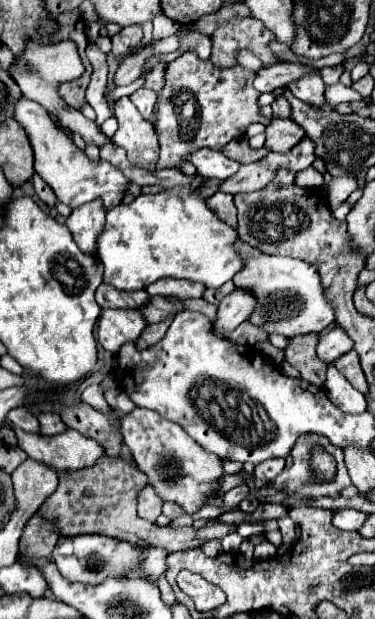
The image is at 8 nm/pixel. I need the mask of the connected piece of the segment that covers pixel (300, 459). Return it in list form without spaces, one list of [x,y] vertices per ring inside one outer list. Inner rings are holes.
[[[314,433],[300,435],[298,441],[296,441],[296,445],[292,447],[292,453],[290,453],[290,455],[292,455],[292,465],[286,467],[286,469],[272,481],[272,485],[274,485],[280,493],[286,495],[286,497],[280,501],[280,505],[286,507],[286,509],[294,509],[294,507],[310,507],[308,503],[314,501],[314,499],[318,499],[318,497],[332,497],[332,499],[336,499],[336,497],[340,497],[340,491],[342,491],[342,489],[346,489],[348,485],[352,485],[352,483],[350,483],[350,477],[348,477],[348,471],[346,471],[346,467],[344,467],[344,461],[342,461],[342,449],[336,449],[326,437],[320,437],[320,435],[314,435]],[[315,445],[324,447],[328,453],[334,455],[334,459],[336,459],[336,463],[338,463],[338,473],[336,473],[336,479],[334,479],[334,481],[325,482],[314,479],[312,470],[308,466],[308,458]],[[294,495],[298,495],[300,499],[296,499]]]

